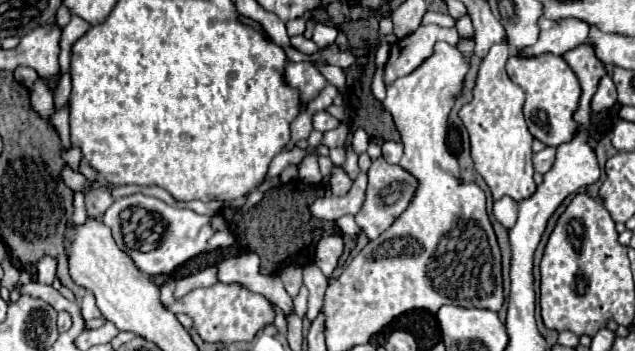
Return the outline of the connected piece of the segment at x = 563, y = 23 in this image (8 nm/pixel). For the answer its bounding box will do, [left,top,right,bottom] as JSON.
[518,18,590,56]

